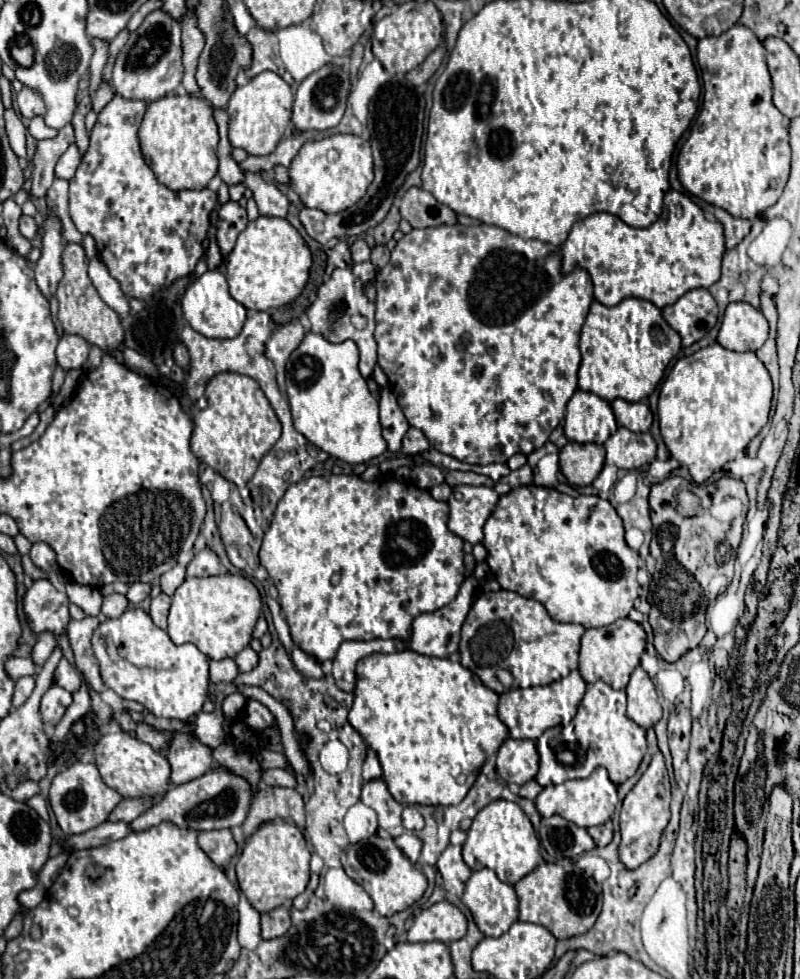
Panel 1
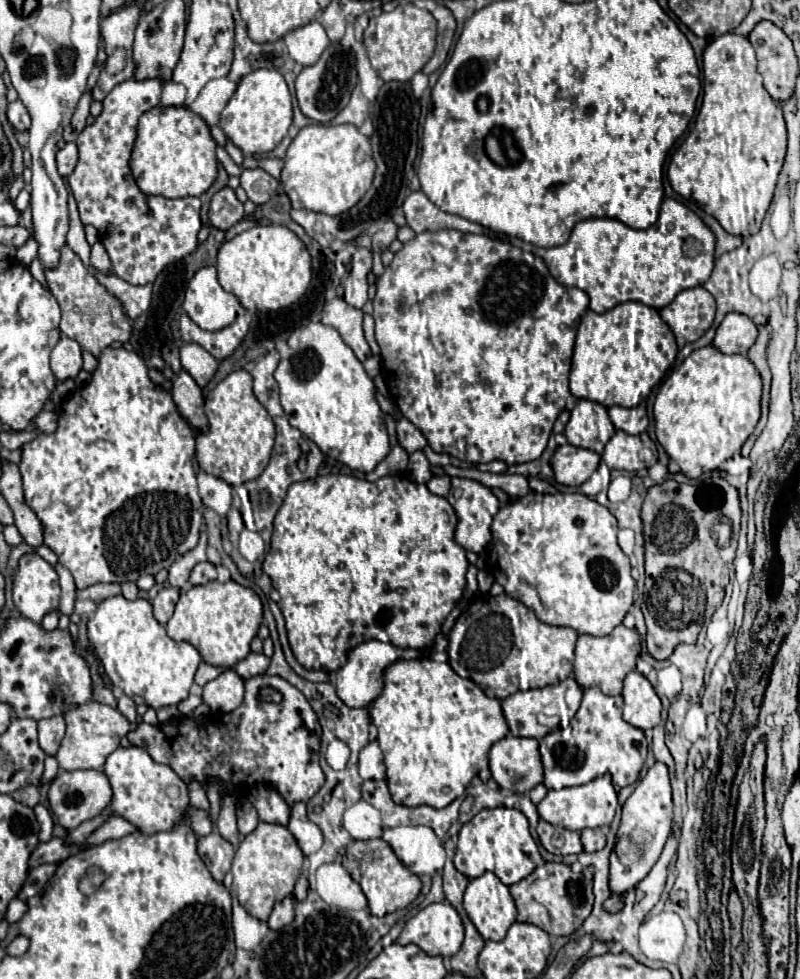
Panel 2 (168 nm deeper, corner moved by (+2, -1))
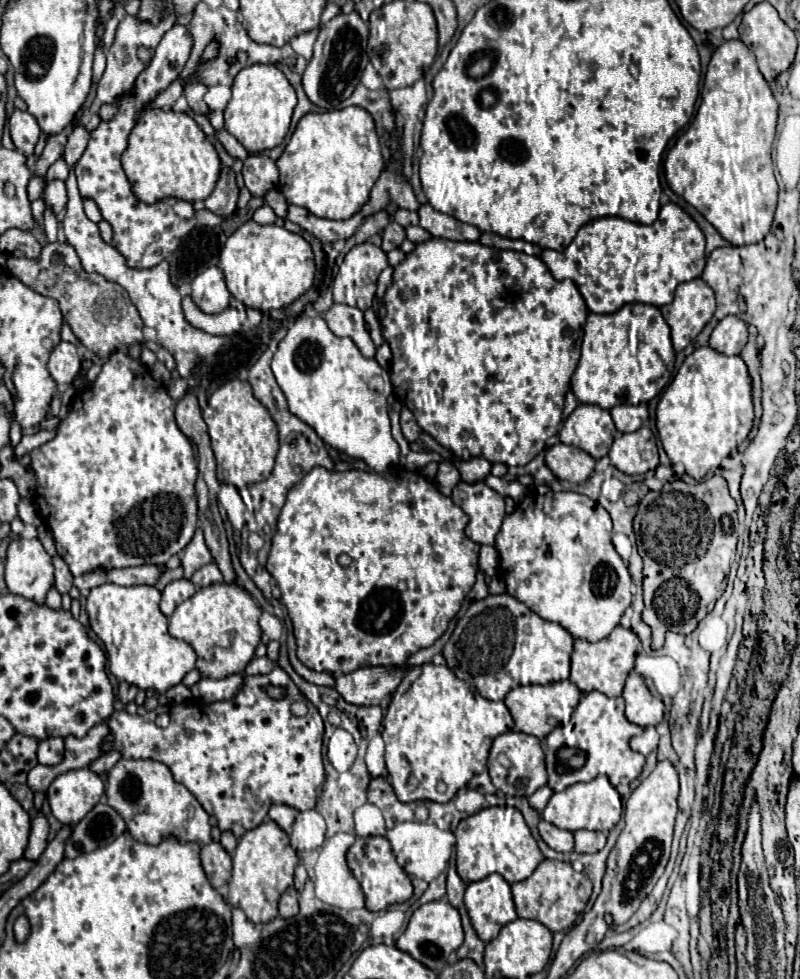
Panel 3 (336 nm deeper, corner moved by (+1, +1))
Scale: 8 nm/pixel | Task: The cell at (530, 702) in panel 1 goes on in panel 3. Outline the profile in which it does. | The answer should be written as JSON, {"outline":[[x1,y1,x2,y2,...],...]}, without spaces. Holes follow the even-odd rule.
{"outline":[[562,680,556,684,548,684,548,686,518,686,512,692,508,692,508,696,504,698,504,704,510,710,514,724,516,724,514,728,518,732,532,734,536,738,544,738,544,736,548,736,548,732,552,728,564,726,570,722,580,696,582,696,582,692,570,680]]}

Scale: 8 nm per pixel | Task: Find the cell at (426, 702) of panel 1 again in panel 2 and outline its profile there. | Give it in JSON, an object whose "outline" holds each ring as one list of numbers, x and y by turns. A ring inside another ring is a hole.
{"outline":[[423,656,423,658,417,658,417,660,399,660,395,664,391,664,389,668,383,670,383,690,381,694,371,702,369,706,369,716,371,716,371,722,377,726,377,742,379,742,379,748,385,756,385,766,387,766,387,786,391,790,391,796,397,804,403,804,403,806,433,806,433,808,445,808,449,806,453,800,457,800,459,796,465,794,465,788,469,786,471,778,477,775,483,769,489,769,489,750,491,746,505,738,509,734,509,728,507,728,507,722,505,722,505,716,503,716,503,710,501,710,501,702,497,698,489,698,487,694,483,694,483,690,471,682,471,680,465,680,465,678,459,678,459,674,455,674,455,670,451,670,451,666,447,662,435,662,433,658,429,656]]}

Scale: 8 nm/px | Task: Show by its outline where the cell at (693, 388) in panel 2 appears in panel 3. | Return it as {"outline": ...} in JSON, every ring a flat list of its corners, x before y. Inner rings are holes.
{"outline":[[702,346,686,356,674,380,662,392,656,408,660,442,677,476,688,474,702,480,710,470,744,442,752,430,752,382,740,356,726,356]]}

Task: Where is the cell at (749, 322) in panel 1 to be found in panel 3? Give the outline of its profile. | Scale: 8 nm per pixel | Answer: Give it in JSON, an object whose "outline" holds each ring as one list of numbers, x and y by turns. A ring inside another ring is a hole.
{"outline":[[726,316,710,334,710,346,726,356,740,354,748,340,748,326,738,316]]}

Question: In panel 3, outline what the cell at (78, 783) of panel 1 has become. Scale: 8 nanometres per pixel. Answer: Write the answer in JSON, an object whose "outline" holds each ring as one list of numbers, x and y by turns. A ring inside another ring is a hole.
{"outline":[[88,768,68,770,50,784,48,804,62,824,80,822,104,796,104,782]]}

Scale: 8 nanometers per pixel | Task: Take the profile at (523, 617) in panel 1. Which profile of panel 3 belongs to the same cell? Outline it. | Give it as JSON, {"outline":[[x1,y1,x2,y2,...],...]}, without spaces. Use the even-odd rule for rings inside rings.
{"outline":[[490,594,470,604,464,618,458,620,442,654,446,666,460,680,474,684,484,698,504,700,516,686,566,680,570,674,572,644,570,632,560,624,542,620,514,596]]}

